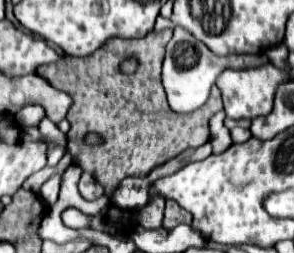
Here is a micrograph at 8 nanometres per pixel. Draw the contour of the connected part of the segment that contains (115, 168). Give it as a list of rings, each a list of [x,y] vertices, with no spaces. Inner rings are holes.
[[[170,29],[150,31],[142,39],[108,39],[96,53],[88,57],[62,55],[52,65],[40,65],[36,73],[44,77],[52,87],[72,97],[72,109],[68,121],[72,125],[68,133],[68,151],[74,161],[104,187],[104,195],[110,199],[124,177],[144,177],[154,167],[170,161],[188,147],[204,145],[210,139],[208,121],[214,113],[222,111],[222,99],[218,87],[212,89],[210,99],[196,113],[172,113],[166,101],[166,93],[160,81],[158,53],[164,53],[164,45],[172,37]],[[126,55],[136,55],[140,67],[134,75],[120,73],[120,63]],[[88,131],[96,131],[104,137],[100,147],[84,147],[82,137]]]

